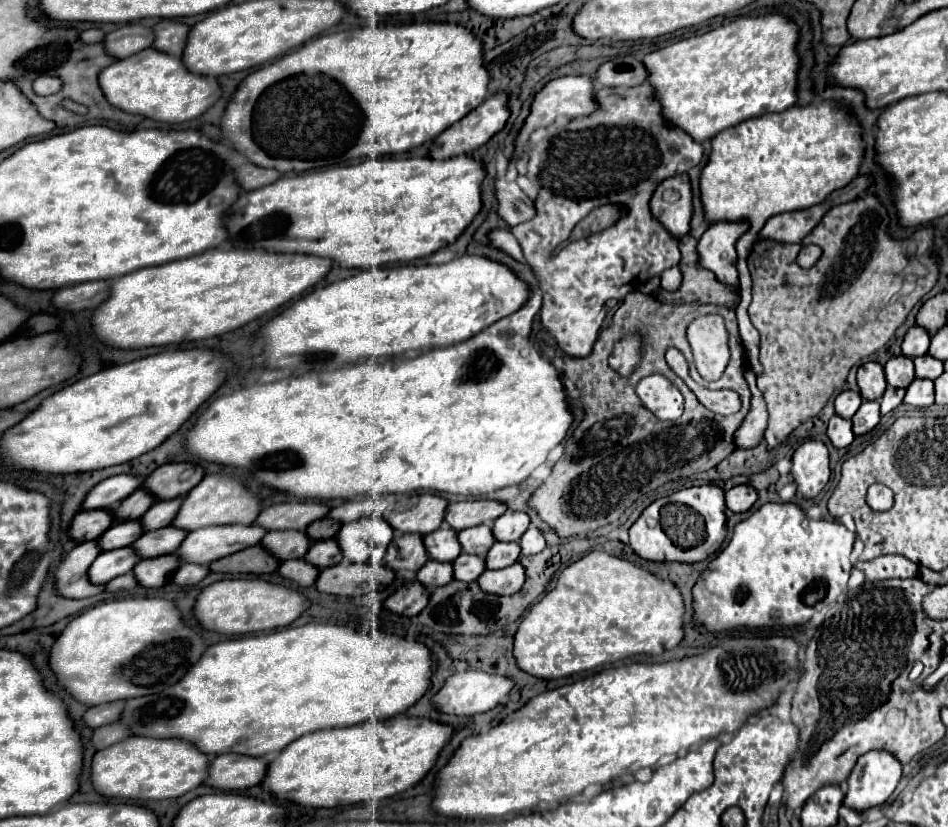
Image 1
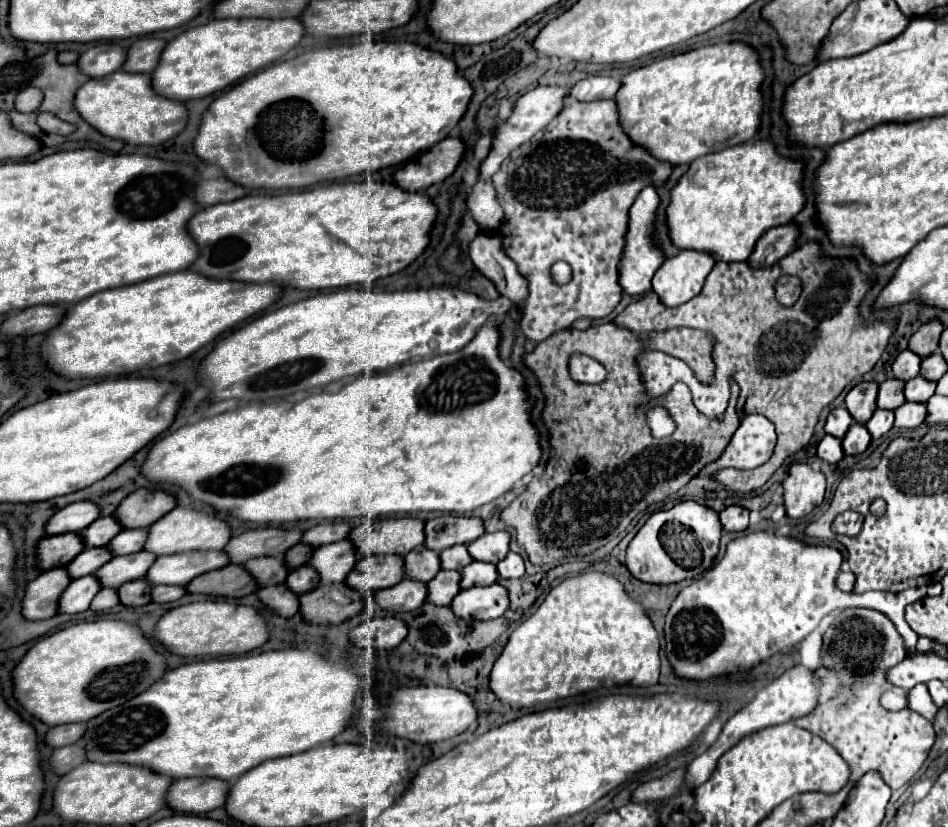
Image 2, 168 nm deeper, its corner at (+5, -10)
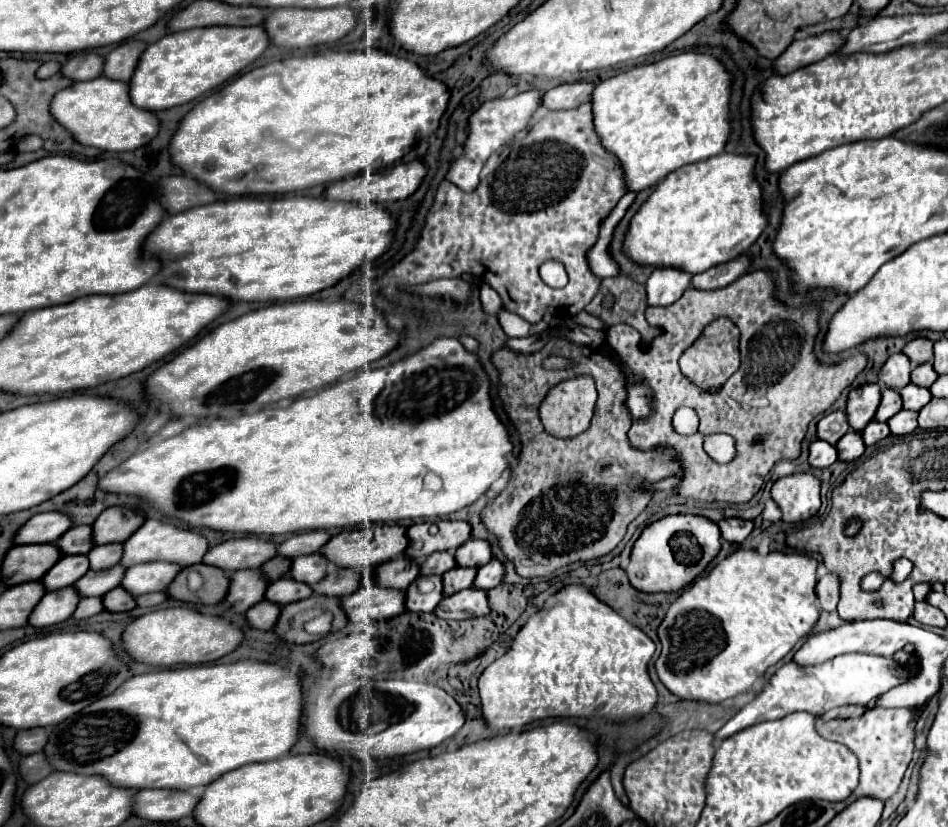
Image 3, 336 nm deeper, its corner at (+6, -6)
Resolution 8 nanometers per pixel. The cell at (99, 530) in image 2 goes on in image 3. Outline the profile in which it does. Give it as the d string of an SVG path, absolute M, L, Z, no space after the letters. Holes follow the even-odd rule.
M75 525L65 535L59 537L57 547L67 555L89 553L93 549L93 527L91 525Z

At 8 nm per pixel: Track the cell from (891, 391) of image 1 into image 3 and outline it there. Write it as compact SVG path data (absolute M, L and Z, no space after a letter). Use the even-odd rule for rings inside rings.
M871 419L867 423L867 427L861 431L861 435L863 435L865 445L873 445L873 443L877 443L877 441L881 441L881 439L885 439L889 435L889 427L887 427L887 423Z

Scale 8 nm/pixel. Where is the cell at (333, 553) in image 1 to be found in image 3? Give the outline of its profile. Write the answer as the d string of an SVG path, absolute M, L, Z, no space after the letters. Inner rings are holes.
M285 577L285 579L277 579L269 585L269 591L265 593L265 599L273 601L273 603L279 603L283 607L287 603L307 599L309 595L313 595L313 589L307 583Z

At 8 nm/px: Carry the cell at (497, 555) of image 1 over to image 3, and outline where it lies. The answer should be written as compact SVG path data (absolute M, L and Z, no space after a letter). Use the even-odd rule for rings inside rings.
M453 567L453 571L447 571L443 575L445 595L453 595L461 589L473 587L475 577L477 577L477 567Z

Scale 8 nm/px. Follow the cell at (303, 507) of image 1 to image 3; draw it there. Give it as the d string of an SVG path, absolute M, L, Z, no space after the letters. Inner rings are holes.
M241 537L229 539L205 553L203 563L215 565L223 571L237 571L241 567L261 567L265 561L277 555L277 543L259 537Z

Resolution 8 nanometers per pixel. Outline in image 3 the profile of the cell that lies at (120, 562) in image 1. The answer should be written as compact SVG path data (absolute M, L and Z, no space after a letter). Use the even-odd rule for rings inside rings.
M73 585L57 589L57 591L47 591L45 599L41 599L37 611L29 617L29 625L33 627L47 627L59 621L69 619L75 613L75 607L79 605L81 595Z

